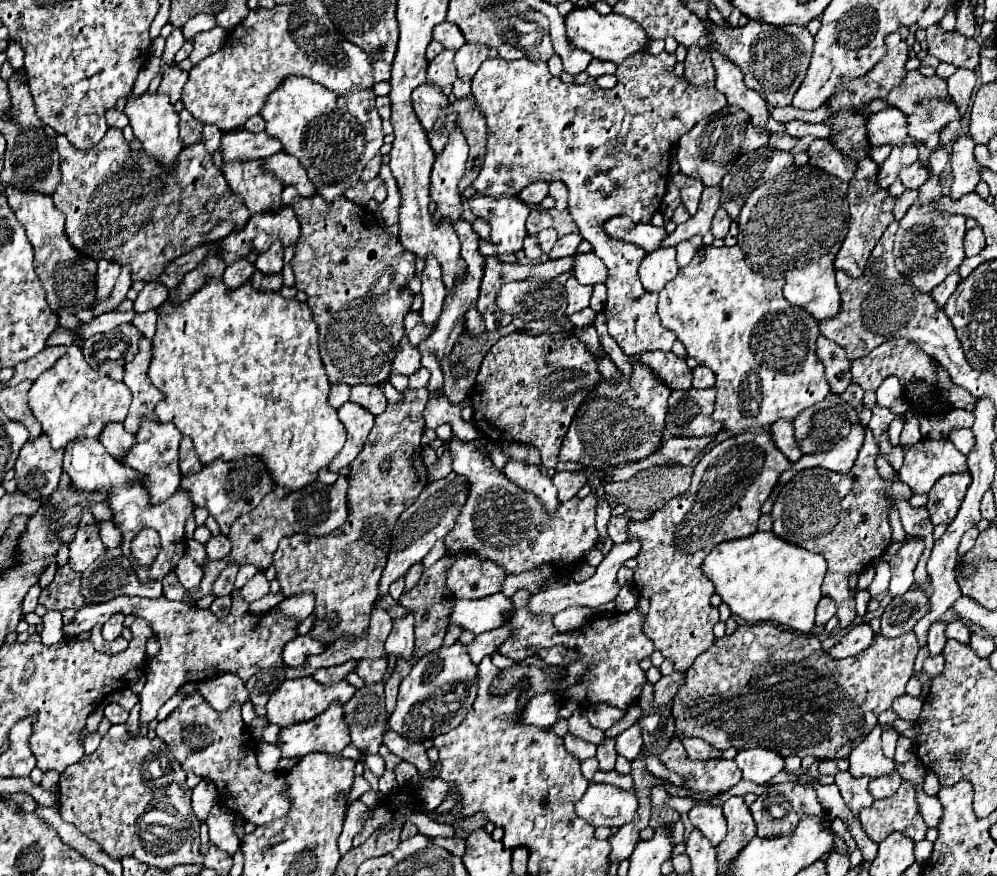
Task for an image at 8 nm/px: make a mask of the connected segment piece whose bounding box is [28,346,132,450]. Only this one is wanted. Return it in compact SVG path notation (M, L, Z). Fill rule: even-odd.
M70 346L68 352L32 384L28 392L28 404L34 418L42 424L42 432L50 438L54 450L66 448L68 442L84 436L98 438L106 424L124 422L128 414L132 394L124 382L116 382L110 376L94 372L82 356L78 346Z

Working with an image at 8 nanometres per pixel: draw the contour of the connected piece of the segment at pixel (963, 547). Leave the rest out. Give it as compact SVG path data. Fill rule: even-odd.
M976 526L970 528L970 530L966 530L964 536L962 536L962 542L960 542L960 550L958 550L958 554L966 554L968 548L974 546L976 538L978 538L978 528L976 528Z

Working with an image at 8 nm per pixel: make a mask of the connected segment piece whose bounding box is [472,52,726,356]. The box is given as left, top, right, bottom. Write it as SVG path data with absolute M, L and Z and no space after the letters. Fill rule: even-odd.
M632 54L616 70L618 84L612 90L602 90L594 84L564 84L560 78L548 76L546 62L502 60L492 58L480 66L472 78L472 94L488 124L488 144L482 170L472 186L480 194L500 198L504 194L518 194L524 186L536 180L562 180L568 188L568 212L574 218L580 234L594 248L592 252L602 258L608 268L608 300L604 304L604 316L608 320L608 332L626 354L638 354L644 350L670 352L676 334L660 324L656 304L658 294L644 290L638 278L638 266L644 260L644 250L628 242L610 238L604 230L606 220L614 216L628 216L634 222L650 222L660 210L668 180L672 148L682 134L690 132L702 118L720 112L726 102L716 88L688 86L684 78L674 76L674 54Z

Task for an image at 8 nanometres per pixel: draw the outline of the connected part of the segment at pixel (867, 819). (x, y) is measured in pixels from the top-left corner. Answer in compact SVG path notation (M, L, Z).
M906 780L896 790L896 794L874 800L868 810L862 810L860 824L876 844L882 842L892 830L898 830L914 840L922 840L926 834L926 824L916 808L914 786Z

